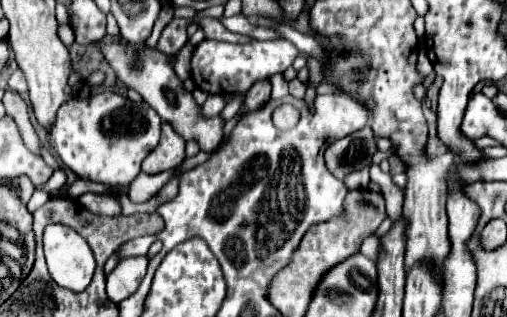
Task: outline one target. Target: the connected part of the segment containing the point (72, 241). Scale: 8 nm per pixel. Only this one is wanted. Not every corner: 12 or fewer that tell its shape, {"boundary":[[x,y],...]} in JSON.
{"boundary":[[48,225],[44,253],[52,279],[70,291],[80,273],[82,239]]}

